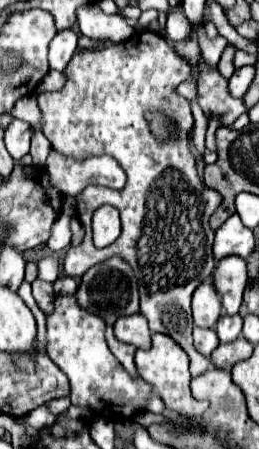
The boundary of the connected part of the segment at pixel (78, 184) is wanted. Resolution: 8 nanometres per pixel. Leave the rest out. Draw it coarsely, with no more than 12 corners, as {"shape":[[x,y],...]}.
{"shape":[[51,149],[45,167],[65,196],[125,187],[109,155],[77,161]]}

